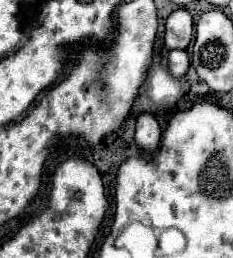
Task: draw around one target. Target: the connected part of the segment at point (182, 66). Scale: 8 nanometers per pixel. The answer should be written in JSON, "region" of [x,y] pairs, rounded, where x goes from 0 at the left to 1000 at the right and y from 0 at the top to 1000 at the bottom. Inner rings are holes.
{"region":[[[730,194],[721,209],[721,264],[747,295],[781,295],[798,271],[807,271],[807,248],[815,248],[815,225],[790,194]]]}

